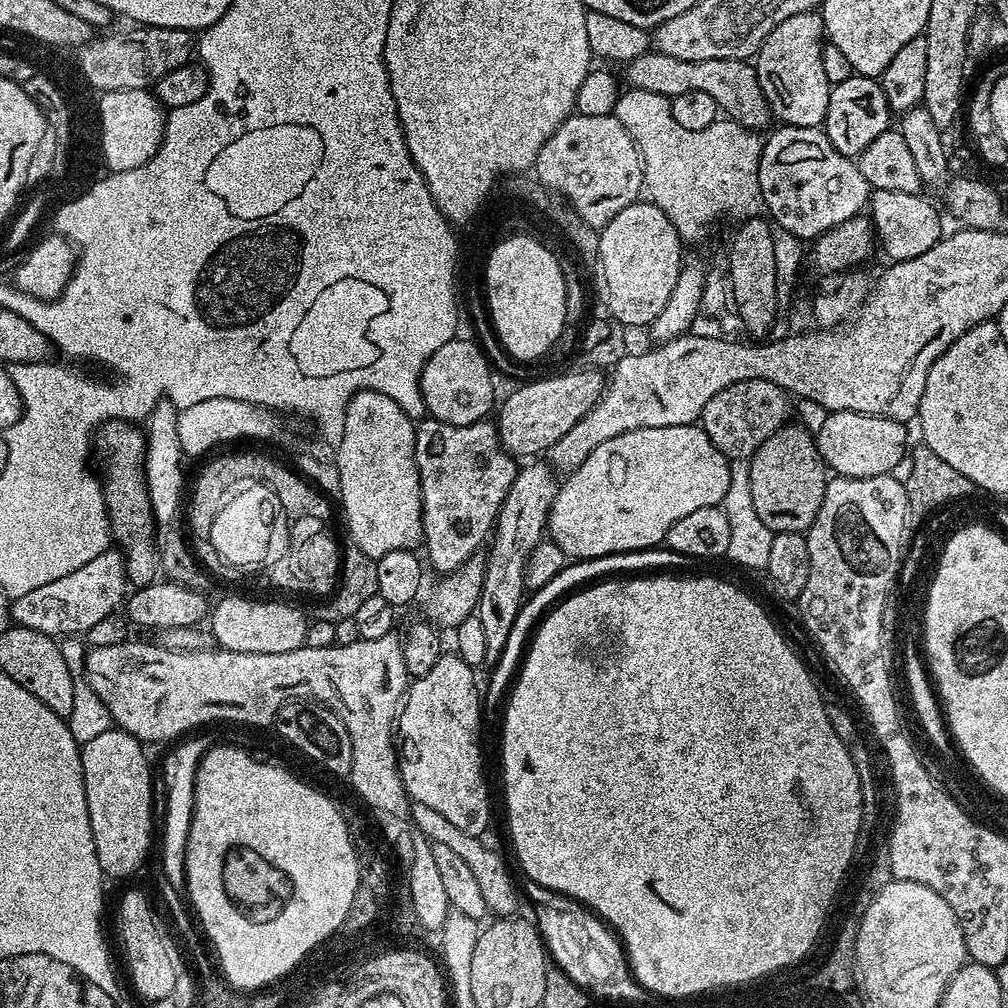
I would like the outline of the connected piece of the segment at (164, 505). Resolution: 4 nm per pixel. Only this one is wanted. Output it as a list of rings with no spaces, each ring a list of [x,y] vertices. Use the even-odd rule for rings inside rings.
[[[163,396],[155,403],[154,410],[146,421],[146,458],[144,460],[144,479],[146,480],[149,502],[151,502],[155,523],[159,531],[169,529],[176,524],[184,512],[184,497],[188,484],[186,478],[186,457],[178,440],[177,418],[179,409]],[[184,494],[184,497],[182,498]],[[180,516],[180,517],[179,517]]]

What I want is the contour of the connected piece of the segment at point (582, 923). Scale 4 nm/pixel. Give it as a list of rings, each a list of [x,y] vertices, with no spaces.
[[[529,883],[527,887],[528,900],[532,903],[531,915],[536,927],[540,929],[547,955],[554,961],[555,967],[564,971],[578,987],[593,997],[636,1000],[642,996],[642,989],[627,970],[627,958],[618,948],[618,942],[609,925],[595,912],[579,901],[571,900],[569,896],[544,888],[540,884]]]

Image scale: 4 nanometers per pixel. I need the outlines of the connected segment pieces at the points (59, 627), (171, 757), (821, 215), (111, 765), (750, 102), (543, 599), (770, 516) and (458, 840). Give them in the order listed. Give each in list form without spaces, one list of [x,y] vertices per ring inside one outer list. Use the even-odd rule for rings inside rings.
[[[109,548],[85,566],[63,578],[38,586],[29,593],[13,597],[9,603],[12,621],[17,627],[38,630],[53,638],[80,636],[104,621],[128,594],[124,555]],[[127,588],[127,590],[126,590]]]
[[[192,734],[173,743],[169,747],[173,748],[164,756],[164,849],[160,852],[160,860],[164,863],[164,876],[168,879],[167,887],[177,890],[183,889],[186,884],[184,859],[194,810],[194,786],[198,766],[210,747],[210,741],[206,737],[196,735],[200,734]]]
[[[787,126],[777,127],[777,132],[773,134],[769,140],[763,141],[760,150],[760,165],[758,166],[758,186],[760,193],[764,199],[763,207],[768,208],[767,215],[770,217],[771,223],[775,225],[779,231],[789,232],[794,234],[801,242],[815,241],[816,237],[820,236],[826,230],[830,230],[834,226],[838,226],[842,222],[846,222],[850,218],[861,215],[865,211],[866,205],[869,203],[870,189],[866,178],[862,178],[862,170],[859,163],[851,156],[844,156],[838,150],[834,150],[834,146],[830,142],[830,138],[820,128],[790,128]]]
[[[115,726],[108,727],[107,730],[96,738],[86,742],[80,749],[80,761],[82,762],[82,774],[84,775],[84,789],[86,790],[86,806],[90,814],[90,830],[94,834],[94,850],[98,854],[98,866],[105,877],[112,876],[132,876],[144,864],[144,859],[148,856],[148,851],[152,848],[152,768],[148,765],[148,756],[144,753],[145,745],[129,732],[122,732]]]
[[[645,50],[633,55],[623,68],[624,76],[631,87],[653,91],[669,98],[686,94],[686,90],[703,90],[716,100],[719,111],[727,119],[737,120],[743,128],[761,130],[760,128],[766,127],[768,120],[770,121],[768,100],[762,94],[756,69],[748,60],[714,58],[693,62],[655,50]]]
[[[667,550],[617,552],[614,556],[599,556],[593,560],[569,563],[554,579],[550,582],[546,582],[546,586],[535,589],[535,591],[525,599],[518,618],[512,627],[512,633],[508,639],[509,645],[515,646],[519,640],[525,639],[524,641],[527,641],[530,633],[539,625],[542,617],[553,605],[563,600],[565,596],[570,596],[573,592],[585,586],[591,586],[609,578],[635,578],[637,576],[662,576],[665,574],[670,576],[682,576],[689,571],[688,564],[690,565],[689,557]]]
[[[788,422],[758,446],[747,466],[750,470],[750,494],[754,497],[754,510],[758,510],[758,518],[762,518],[774,534],[807,533],[822,506],[830,479],[824,459],[816,449],[815,435],[799,428],[794,422]]]
[[[413,803],[410,808],[411,818],[416,823],[413,824],[415,831],[421,832],[433,844],[450,846],[450,850],[454,850],[454,854],[458,854],[458,858],[462,858],[462,862],[466,862],[466,866],[470,866],[474,879],[478,882],[479,889],[482,890],[482,898],[486,898],[489,913],[503,918],[513,915],[517,911],[516,888],[512,885],[512,876],[508,873],[503,858],[494,849],[487,848],[481,837],[466,834],[466,830],[458,830],[458,826],[453,826],[445,816],[438,814],[438,810],[430,810],[430,806]]]

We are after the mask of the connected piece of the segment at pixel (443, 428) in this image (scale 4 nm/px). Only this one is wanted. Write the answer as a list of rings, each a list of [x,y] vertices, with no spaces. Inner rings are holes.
[[[425,418],[415,425],[415,430],[417,468],[421,478],[422,548],[428,551],[427,563],[432,563],[440,574],[447,574],[477,555],[481,551],[480,543],[489,539],[500,514],[500,506],[516,477],[518,464],[500,447],[495,423],[488,418],[470,426],[450,426],[441,420]]]

